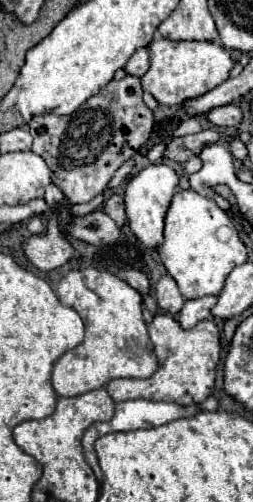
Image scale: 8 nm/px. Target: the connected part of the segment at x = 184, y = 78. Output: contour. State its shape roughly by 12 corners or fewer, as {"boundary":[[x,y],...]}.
{"boundary":[[153,39],[143,91],[179,107],[221,85],[231,55]]}

